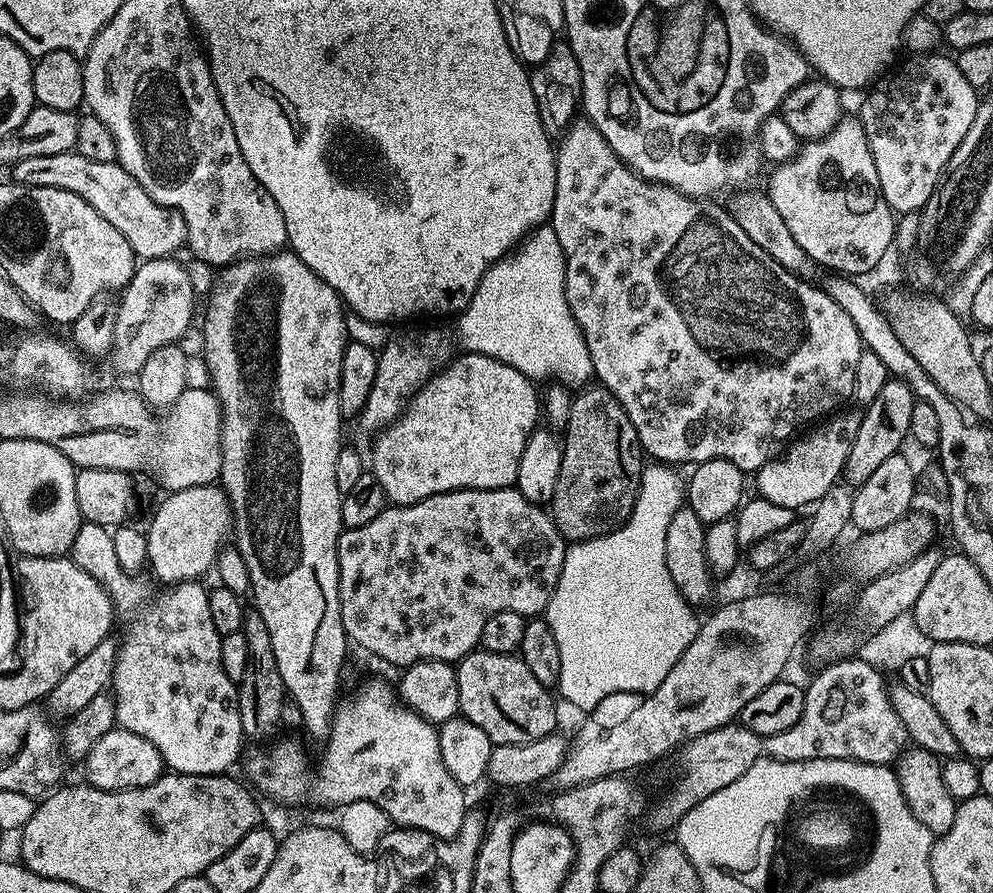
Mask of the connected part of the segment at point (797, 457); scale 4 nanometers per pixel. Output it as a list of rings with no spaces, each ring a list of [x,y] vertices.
[[[827,424],[813,427],[804,434],[809,436],[801,435],[793,439],[779,458],[770,461],[755,473],[754,480],[760,487],[759,495],[763,499],[778,506],[799,510],[807,504],[808,507],[815,505],[822,498],[822,494],[826,494],[826,490],[830,490],[830,486],[841,479],[844,464],[848,461],[850,428],[844,424]]]

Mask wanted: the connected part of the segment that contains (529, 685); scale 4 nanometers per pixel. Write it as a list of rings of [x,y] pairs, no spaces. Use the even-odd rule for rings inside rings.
[[[473,650],[458,661],[455,669],[460,712],[474,726],[486,730],[493,745],[525,744],[557,731],[551,691],[530,674],[530,666],[519,655]]]

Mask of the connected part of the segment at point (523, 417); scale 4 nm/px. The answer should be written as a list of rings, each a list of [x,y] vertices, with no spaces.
[[[476,352],[463,355],[457,355],[450,367],[435,380],[429,381],[426,388],[416,394],[412,407],[381,435],[385,436],[377,442],[376,449],[372,452],[372,460],[370,456],[370,471],[378,478],[378,482],[382,482],[382,490],[386,490],[388,499],[393,505],[417,504],[427,496],[437,496],[443,492],[459,492],[462,488],[510,488],[515,485],[518,462],[522,462],[522,450],[526,450],[526,442],[538,427],[536,419],[541,419],[542,416],[542,400],[538,392],[536,396],[537,385],[527,376],[523,376],[514,366],[506,366],[506,362],[498,362],[494,358],[480,356]]]

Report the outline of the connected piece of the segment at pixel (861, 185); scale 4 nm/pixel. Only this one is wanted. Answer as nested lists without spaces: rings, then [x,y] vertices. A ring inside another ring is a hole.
[[[845,115],[829,136],[805,143],[794,160],[777,164],[771,171],[772,182],[766,192],[772,198],[772,205],[782,214],[782,222],[786,222],[790,234],[794,234],[794,242],[821,269],[833,268],[836,274],[870,271],[885,253],[886,246],[897,239],[897,217],[882,194],[878,170],[874,170],[874,154],[870,154],[866,142],[866,130],[855,115]]]

